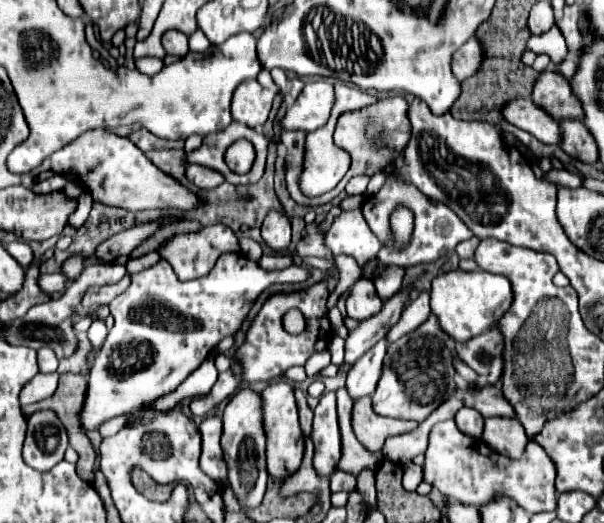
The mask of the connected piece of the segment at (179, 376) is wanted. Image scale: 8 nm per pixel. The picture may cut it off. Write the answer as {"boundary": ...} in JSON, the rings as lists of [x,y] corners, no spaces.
{"boundary":[[[222,253],[214,269],[206,277],[194,281],[180,281],[174,269],[170,269],[170,263],[164,259],[160,259],[150,269],[132,275],[130,287],[110,303],[114,327],[110,329],[88,375],[86,399],[78,413],[82,429],[98,429],[104,421],[118,415],[126,415],[132,409],[144,405],[146,401],[156,401],[158,397],[162,397],[162,393],[170,393],[170,389],[176,389],[190,373],[194,373],[194,369],[198,369],[198,365],[220,343],[220,339],[230,337],[240,329],[252,303],[264,289],[282,283],[306,283],[308,277],[308,271],[300,267],[288,267],[282,271],[262,271],[252,259],[240,253]]]}

